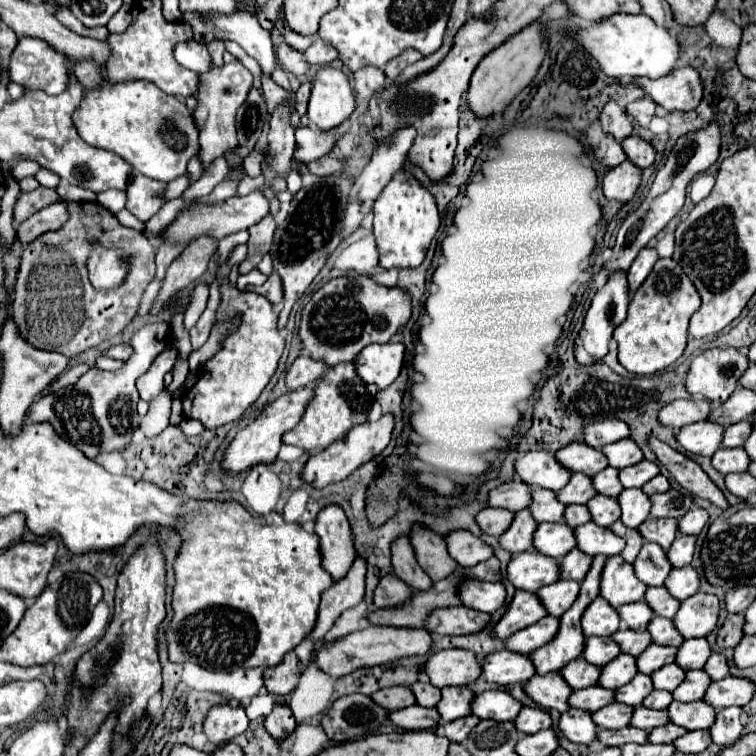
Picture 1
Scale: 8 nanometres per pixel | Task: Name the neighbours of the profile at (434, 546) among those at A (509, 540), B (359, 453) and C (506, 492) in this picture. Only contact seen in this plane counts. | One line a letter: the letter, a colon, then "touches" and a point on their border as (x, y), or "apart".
A: apart
B: apart
C: apart

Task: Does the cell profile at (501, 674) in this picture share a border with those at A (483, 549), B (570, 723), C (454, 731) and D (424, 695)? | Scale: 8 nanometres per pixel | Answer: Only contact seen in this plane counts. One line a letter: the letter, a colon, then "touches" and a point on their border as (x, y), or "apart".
A: apart
B: apart
C: apart
D: apart

